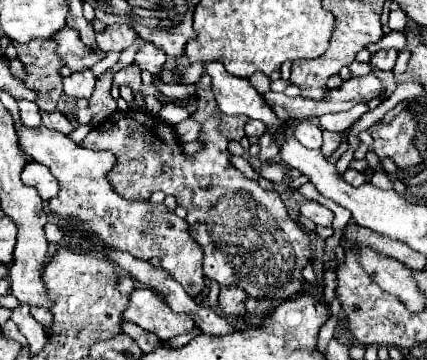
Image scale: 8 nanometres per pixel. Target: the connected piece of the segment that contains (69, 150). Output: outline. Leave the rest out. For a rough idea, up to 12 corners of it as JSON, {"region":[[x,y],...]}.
{"region":[[47,127],[21,147],[59,179],[49,211],[197,297],[203,253],[163,203],[121,197],[117,157]]}

